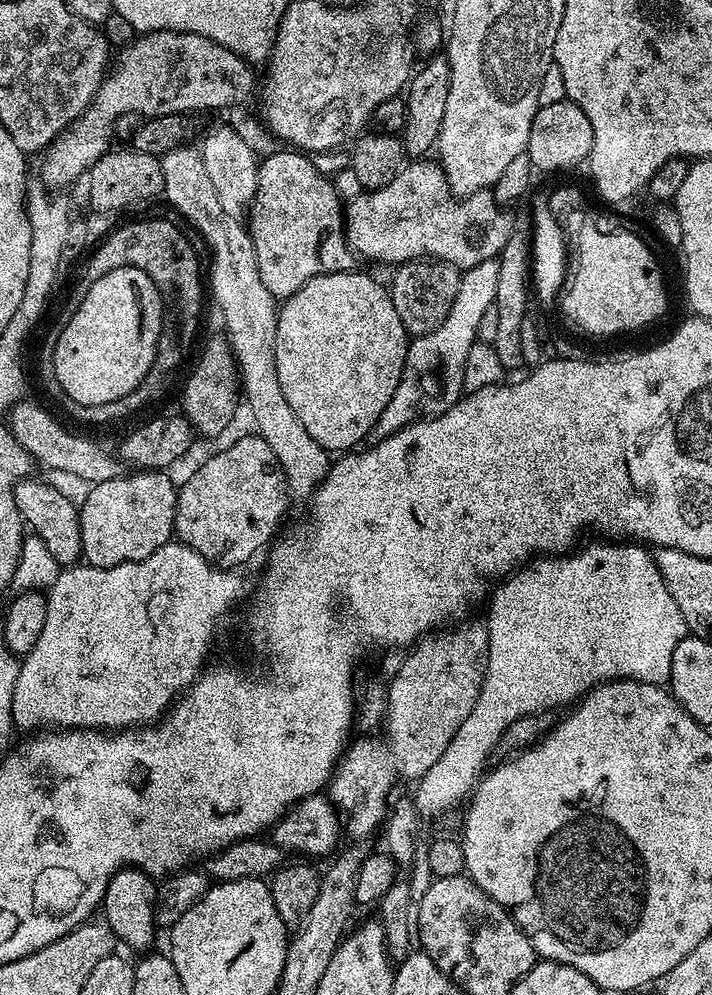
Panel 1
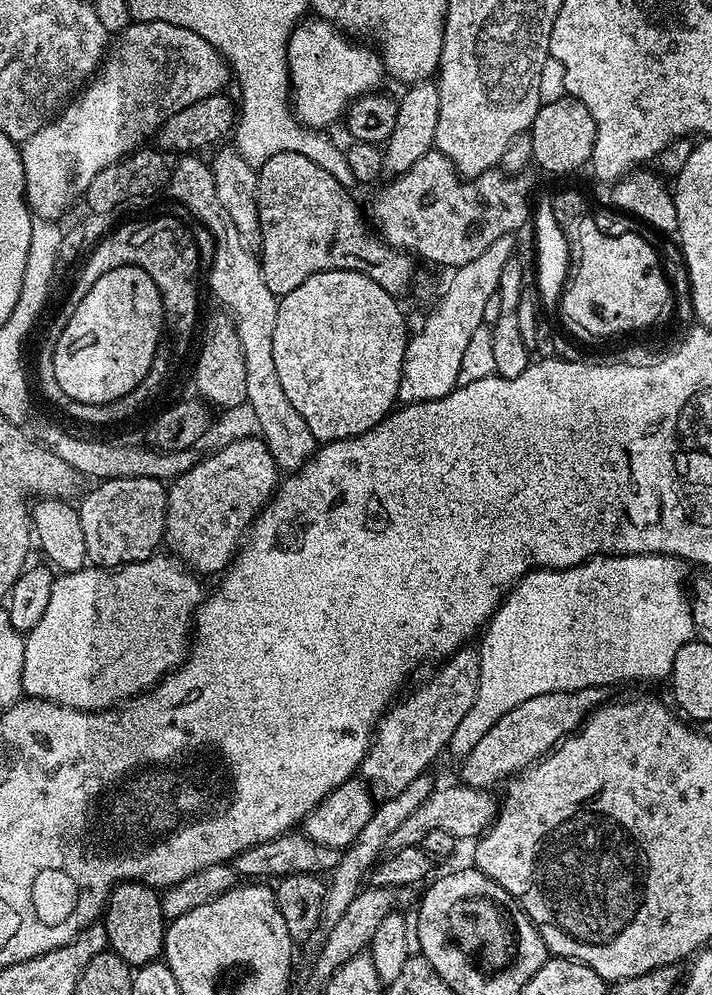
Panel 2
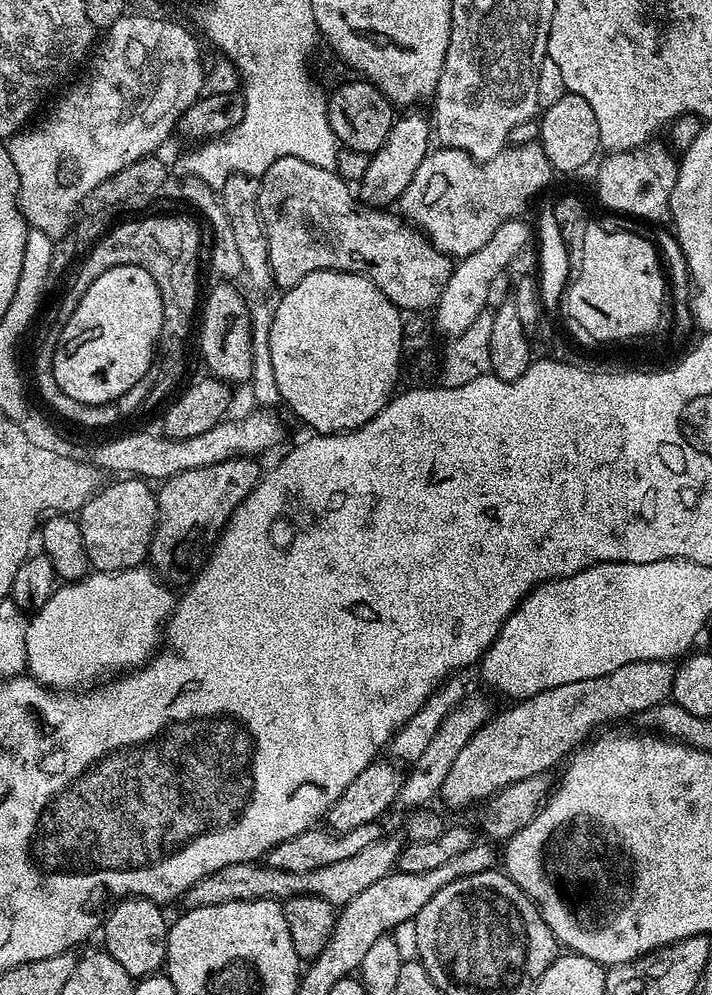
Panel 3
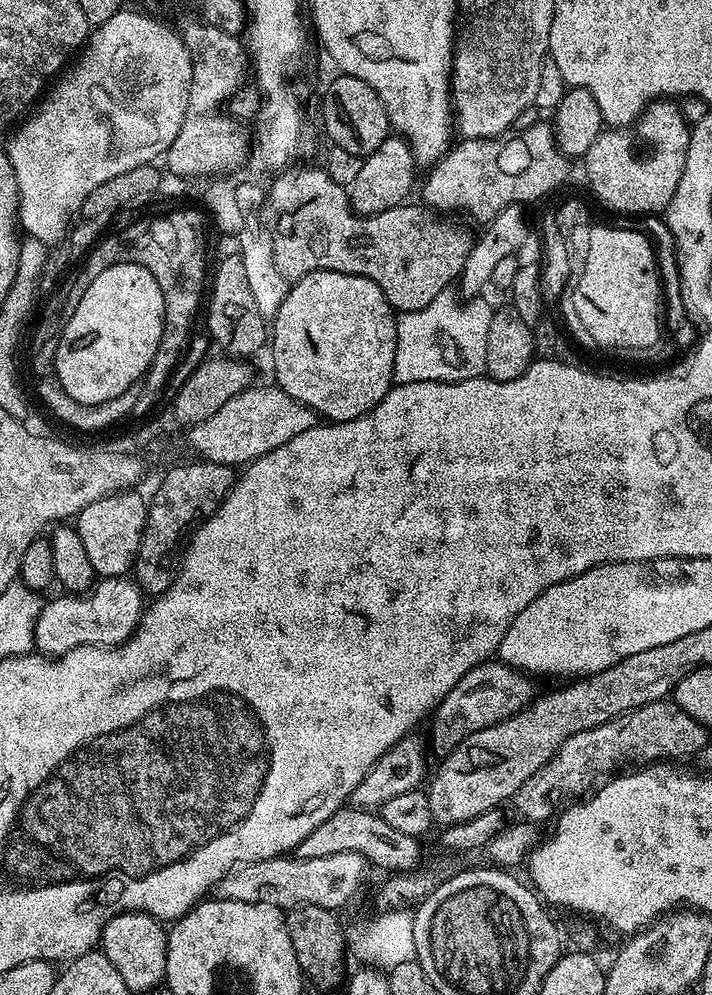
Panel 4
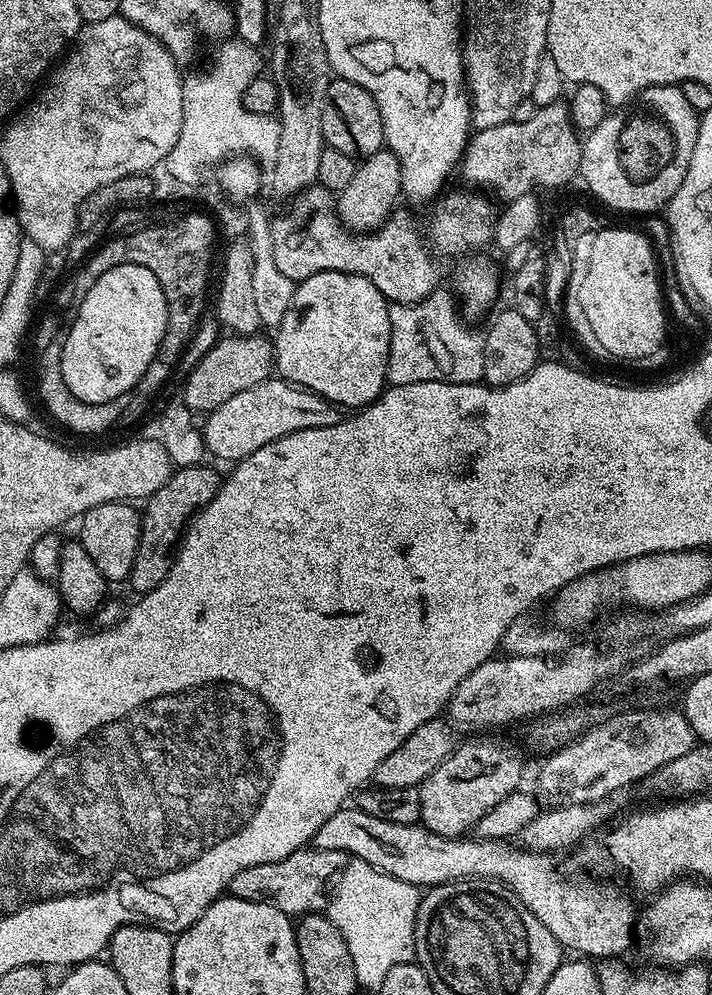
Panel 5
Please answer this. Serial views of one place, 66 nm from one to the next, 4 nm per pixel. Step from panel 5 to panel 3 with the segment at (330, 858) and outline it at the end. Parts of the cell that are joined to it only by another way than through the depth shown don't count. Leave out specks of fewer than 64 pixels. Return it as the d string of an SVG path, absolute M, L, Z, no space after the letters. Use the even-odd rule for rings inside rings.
M381 835L380 839L367 844L362 851L350 858L342 858L342 862L334 862L334 866L322 866L318 870L310 870L304 874L294 874L290 870L274 870L266 862L250 864L231 864L222 866L214 874L206 874L182 897L185 909L202 906L222 906L222 902L242 902L243 900L289 900L292 896L317 896L333 906L343 906L350 902L368 886L380 878L384 878L397 867L400 852L406 840L403 835Z

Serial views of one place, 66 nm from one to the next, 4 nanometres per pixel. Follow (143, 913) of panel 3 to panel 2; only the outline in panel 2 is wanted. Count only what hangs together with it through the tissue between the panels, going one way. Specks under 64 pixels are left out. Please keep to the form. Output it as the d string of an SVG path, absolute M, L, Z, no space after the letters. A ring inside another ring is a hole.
M123 880L108 894L102 923L106 930L108 948L130 966L151 964L161 959L166 921L160 905L160 892L157 889L138 880Z

